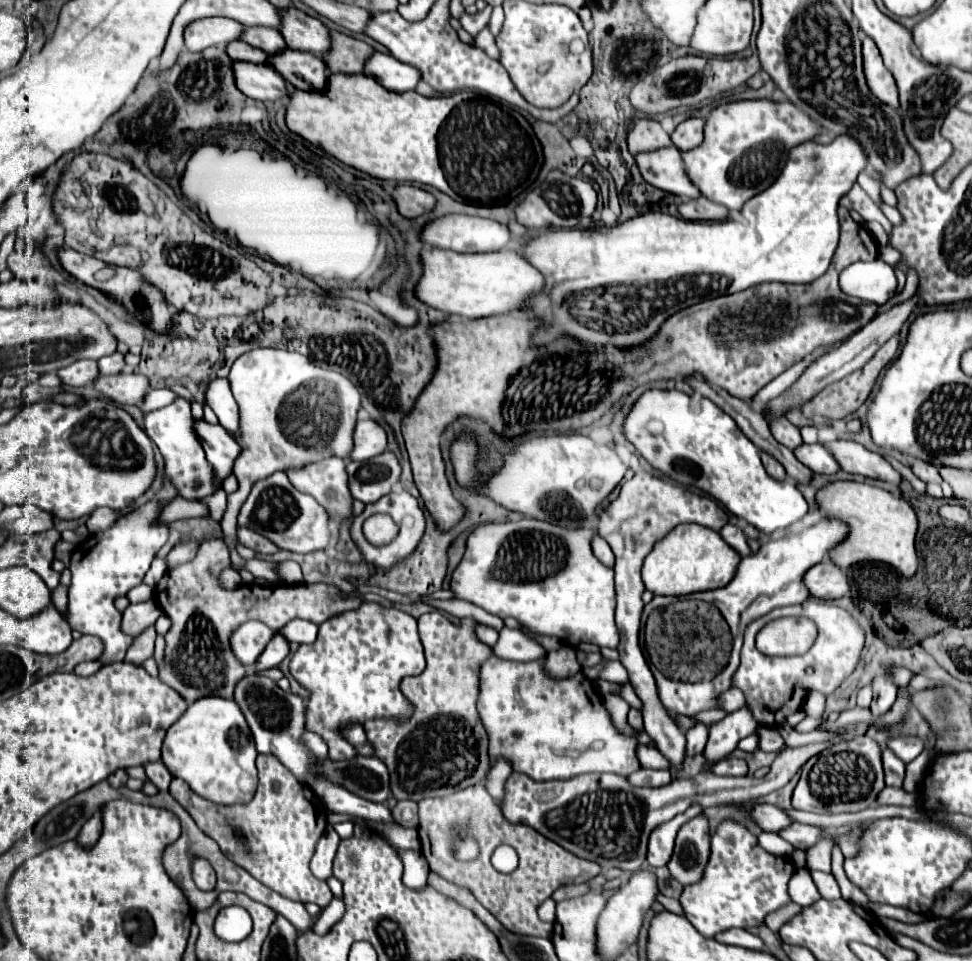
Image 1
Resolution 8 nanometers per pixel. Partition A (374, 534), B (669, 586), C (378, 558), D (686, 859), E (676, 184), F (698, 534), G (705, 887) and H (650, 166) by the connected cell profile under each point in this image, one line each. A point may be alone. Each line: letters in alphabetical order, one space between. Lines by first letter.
A
B F
C
D
E H
G

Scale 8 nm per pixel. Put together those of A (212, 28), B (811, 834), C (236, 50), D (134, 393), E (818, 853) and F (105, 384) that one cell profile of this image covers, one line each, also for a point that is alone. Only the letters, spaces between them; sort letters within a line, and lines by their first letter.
A
B
C
D F
E

